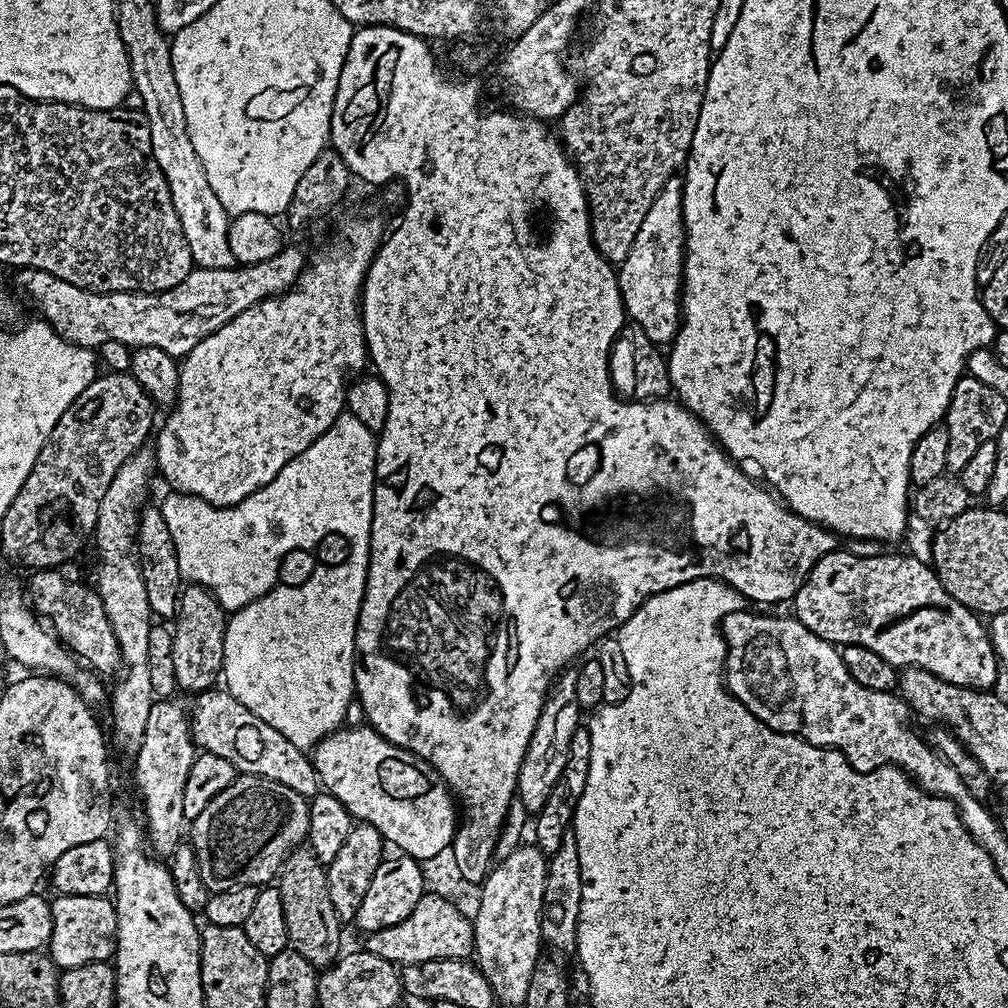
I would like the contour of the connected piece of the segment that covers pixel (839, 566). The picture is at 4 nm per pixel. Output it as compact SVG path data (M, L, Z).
M843 550L827 552L817 560L804 579L804 585L796 592L795 619L830 644L857 644L874 650L878 658L890 662L897 670L921 668L963 688L991 689L998 673L998 661L989 629L985 625L983 628L981 617L958 603L944 589L935 571L925 561L924 564L916 556L855 556Z

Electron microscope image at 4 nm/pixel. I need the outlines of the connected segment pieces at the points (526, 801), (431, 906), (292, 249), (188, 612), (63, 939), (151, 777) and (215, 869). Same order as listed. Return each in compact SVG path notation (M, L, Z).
M569 666L556 677L540 712L540 721L532 735L530 746L526 750L526 758L520 767L515 797L520 799L529 814L539 814L542 806L546 806L546 798L550 798L550 790L558 786L558 778L562 778L562 770L566 770L566 758L570 754L570 738L574 738L574 730L581 727L582 709L578 702L578 694L574 686L578 682L576 668Z
M426 894L402 922L386 926L377 932L367 933L363 937L363 947L370 954L378 954L378 958L386 958L397 966L442 958L467 961L474 952L473 938L472 921L455 908L451 899Z
M285 245L280 252L266 262L243 266L231 266L226 269L202 269L195 267L191 274L178 284L162 293L143 292L92 292L63 282L45 271L19 269L17 284L28 290L29 296L42 312L43 319L52 329L71 344L80 345L85 350L96 350L108 341L122 342L129 348L156 348L166 351L172 357L181 359L210 334L216 333L226 322L232 321L240 313L259 301L271 299L273 295L283 295L294 288L301 273L307 267L308 254L300 246Z
M188 584L181 591L178 615L174 620L176 628L172 632L174 678L181 693L199 694L217 687L224 671L225 623L225 609L217 604L208 589L198 584Z
M107 895L61 896L51 901L52 933L46 951L57 969L102 964L113 959L116 950L116 905Z
M160 698L153 703L142 746L134 754L136 792L144 803L142 824L146 829L146 840L151 851L160 858L171 857L172 852L182 843L180 827L186 824L182 810L182 790L186 790L190 766L198 755L198 749L192 742L189 709L184 709L178 701L176 698Z
M237 775L236 780L218 798L214 798L190 822L192 837L190 843L196 855L198 870L202 874L202 882L207 886L209 893L230 890L238 886L268 886L279 877L282 862L290 853L295 852L307 841L310 814L308 813L309 801L305 797L294 794L286 786L278 782L263 780L257 776Z

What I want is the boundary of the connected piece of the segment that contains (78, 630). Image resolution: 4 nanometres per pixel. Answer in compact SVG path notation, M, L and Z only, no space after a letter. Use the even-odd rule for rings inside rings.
M36 570L28 580L26 600L33 613L51 631L69 653L81 656L90 667L104 676L115 677L121 671L118 640L110 627L110 618L106 618L106 606L95 587L79 584L76 580L67 580L60 570Z

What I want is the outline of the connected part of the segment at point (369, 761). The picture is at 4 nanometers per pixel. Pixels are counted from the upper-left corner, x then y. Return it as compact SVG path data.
M341 727L316 745L310 759L316 765L319 783L330 795L338 798L338 802L342 802L342 806L357 821L377 828L385 841L391 847L393 844L403 855L424 861L451 845L458 827L458 820L455 820L458 812L452 809L454 800L444 781L436 771L430 771L429 765L423 760L397 744L392 744L385 736L377 734L375 728Z

